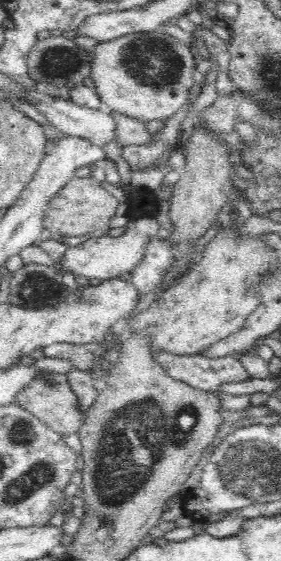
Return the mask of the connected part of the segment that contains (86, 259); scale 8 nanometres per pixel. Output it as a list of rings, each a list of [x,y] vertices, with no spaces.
[[[155,214],[130,219],[124,235],[111,237],[106,233],[101,237],[89,238],[76,246],[70,246],[62,253],[62,257],[54,262],[53,267],[60,273],[68,273],[74,277],[102,280],[116,278],[121,273],[130,271],[136,265],[141,256],[143,243],[150,234],[156,233],[158,229],[159,225]]]

